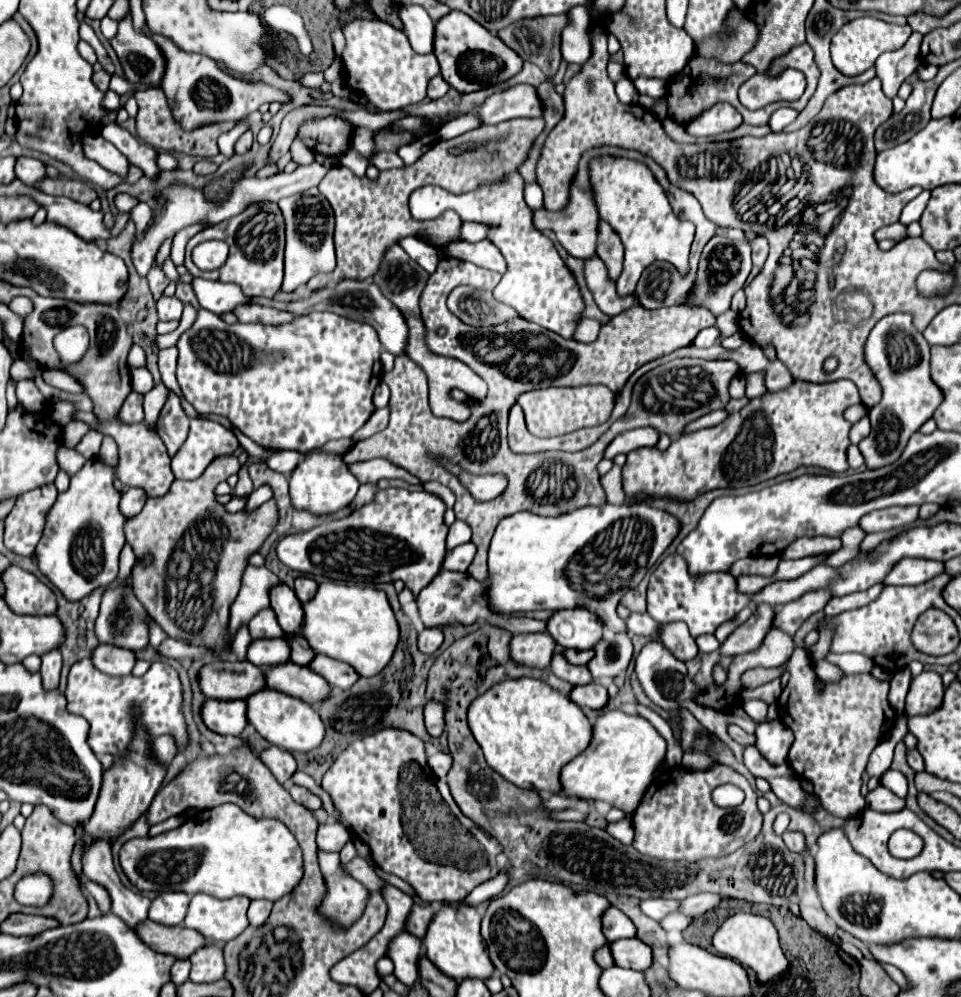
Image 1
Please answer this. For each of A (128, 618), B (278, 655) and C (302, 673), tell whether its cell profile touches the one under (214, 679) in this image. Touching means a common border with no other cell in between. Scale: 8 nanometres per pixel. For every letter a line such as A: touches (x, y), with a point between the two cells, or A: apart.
A: apart
B: touches (255, 665)
C: touches (264, 678)

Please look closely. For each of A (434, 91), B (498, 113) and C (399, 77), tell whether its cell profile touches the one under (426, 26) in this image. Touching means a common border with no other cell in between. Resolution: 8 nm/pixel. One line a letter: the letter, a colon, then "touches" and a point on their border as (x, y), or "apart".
A: apart
B: apart
C: touches (411, 45)

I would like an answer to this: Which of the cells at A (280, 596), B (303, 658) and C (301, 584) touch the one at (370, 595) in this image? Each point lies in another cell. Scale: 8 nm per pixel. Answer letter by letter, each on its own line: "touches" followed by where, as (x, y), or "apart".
A: touches (303, 617)
B: touches (307, 642)
C: touches (313, 595)

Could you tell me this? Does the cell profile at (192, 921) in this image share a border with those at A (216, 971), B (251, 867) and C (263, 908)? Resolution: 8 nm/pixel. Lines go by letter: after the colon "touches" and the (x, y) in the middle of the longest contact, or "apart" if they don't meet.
A: touches (214, 942)
B: touches (221, 898)
C: touches (246, 913)

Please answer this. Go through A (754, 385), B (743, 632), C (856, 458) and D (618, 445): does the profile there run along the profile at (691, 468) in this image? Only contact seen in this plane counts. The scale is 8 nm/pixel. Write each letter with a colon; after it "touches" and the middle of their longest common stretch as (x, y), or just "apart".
A: touches (758, 396)
B: apart
C: touches (846, 457)
D: touches (641, 447)

